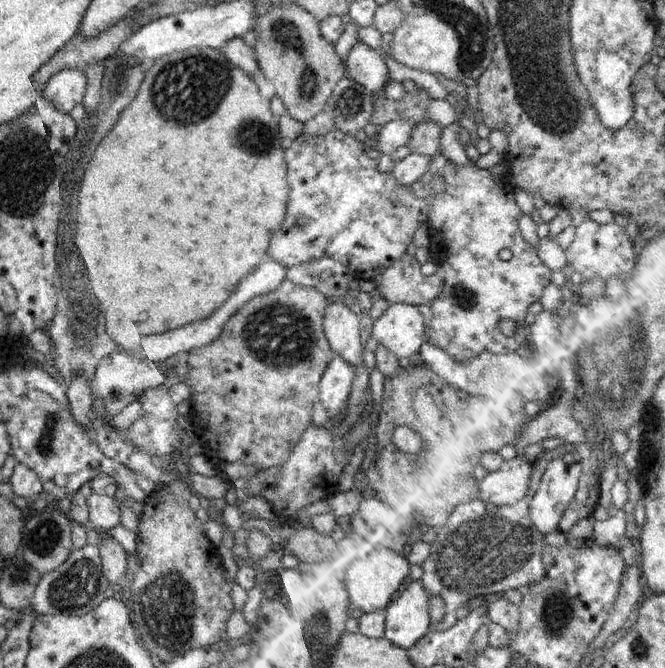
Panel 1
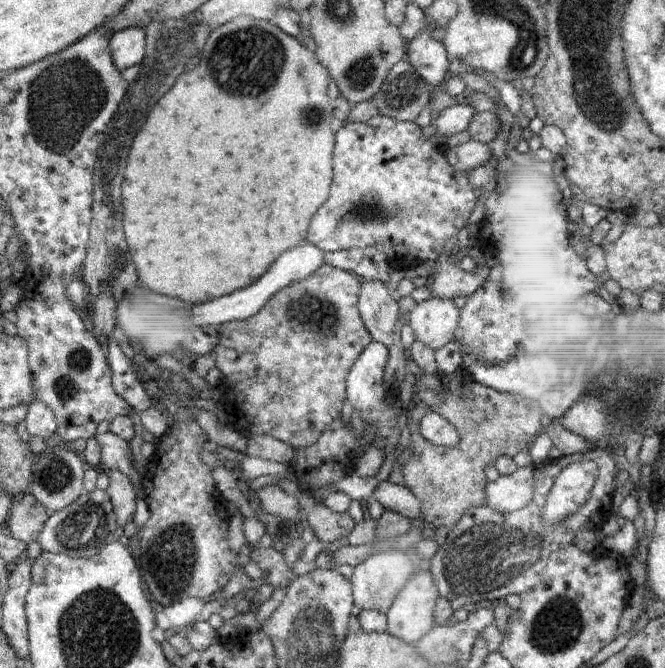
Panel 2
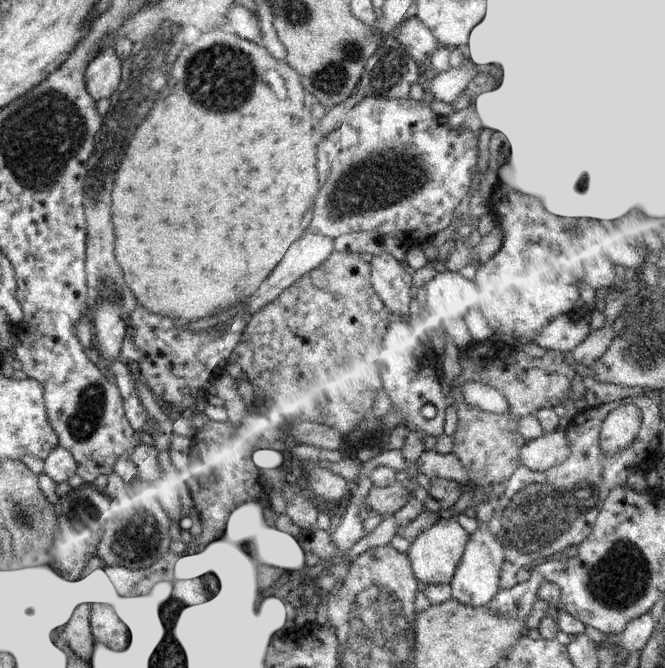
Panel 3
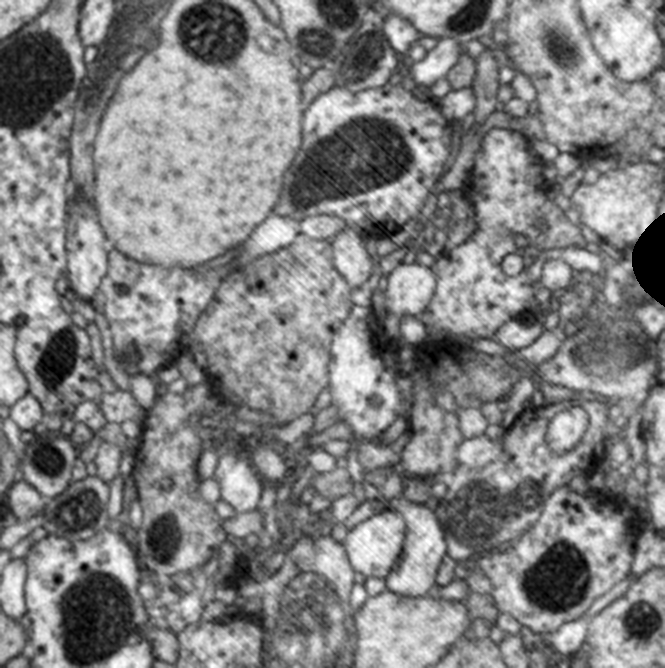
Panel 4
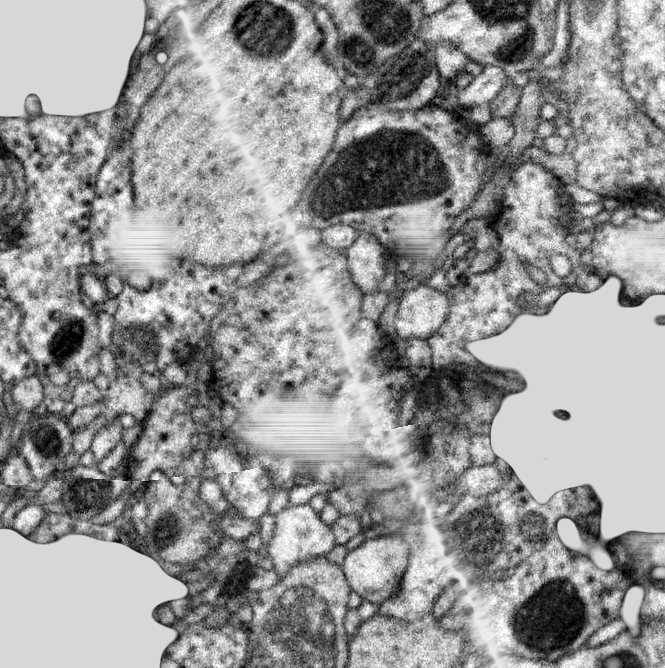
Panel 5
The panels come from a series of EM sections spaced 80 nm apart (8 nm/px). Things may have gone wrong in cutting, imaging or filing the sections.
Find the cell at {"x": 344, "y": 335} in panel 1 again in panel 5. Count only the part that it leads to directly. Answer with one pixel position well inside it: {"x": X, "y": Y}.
{"x": 365, "y": 261}

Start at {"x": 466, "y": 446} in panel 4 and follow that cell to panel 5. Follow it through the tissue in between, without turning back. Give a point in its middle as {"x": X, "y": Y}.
{"x": 481, "y": 481}

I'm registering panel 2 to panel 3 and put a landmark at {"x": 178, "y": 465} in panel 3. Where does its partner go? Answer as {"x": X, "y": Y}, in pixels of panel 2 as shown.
{"x": 140, "y": 455}

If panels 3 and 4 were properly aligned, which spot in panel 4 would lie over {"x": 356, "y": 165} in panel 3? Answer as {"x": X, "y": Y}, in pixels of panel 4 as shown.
{"x": 328, "y": 148}

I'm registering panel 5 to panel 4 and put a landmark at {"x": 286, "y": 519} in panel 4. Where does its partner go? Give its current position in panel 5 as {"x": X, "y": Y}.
{"x": 291, "y": 528}

